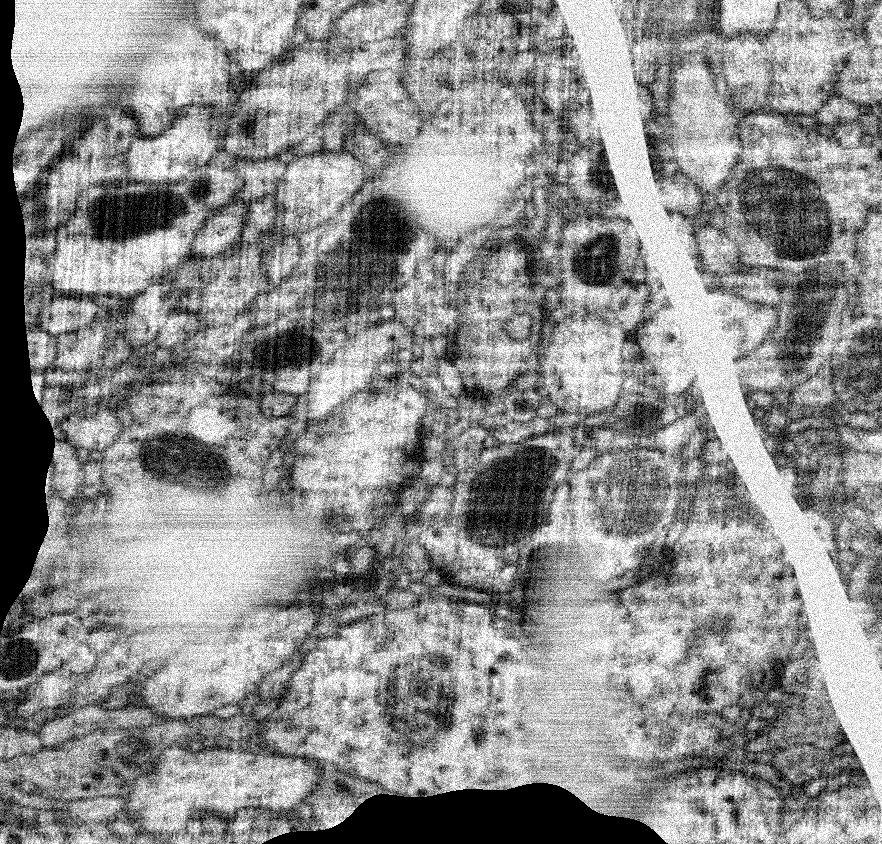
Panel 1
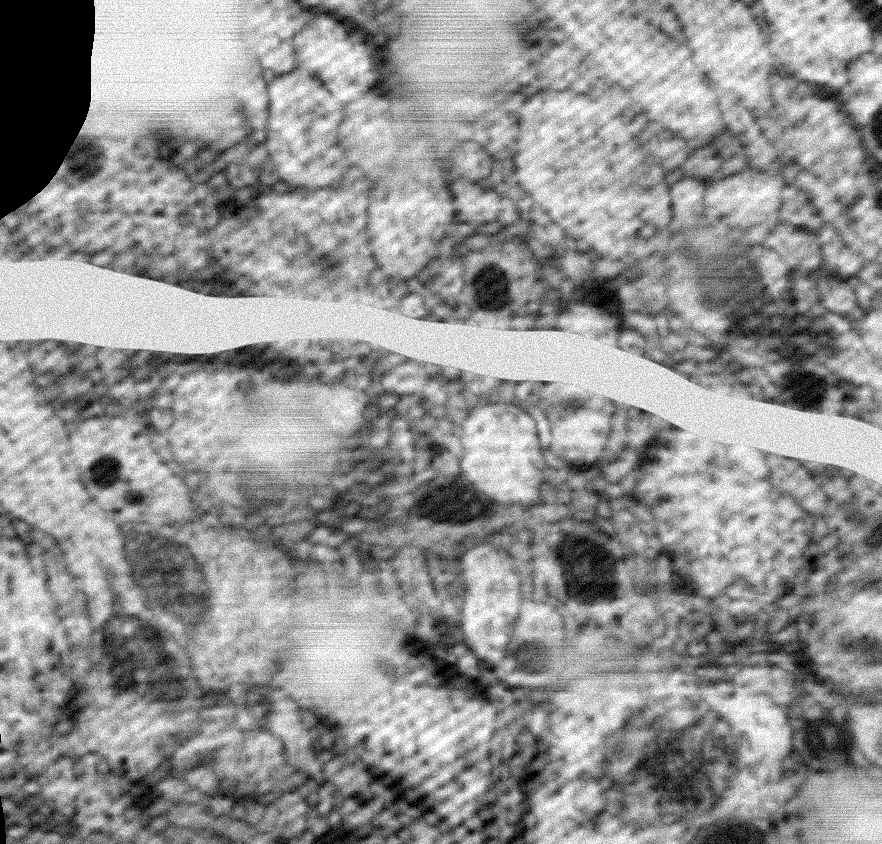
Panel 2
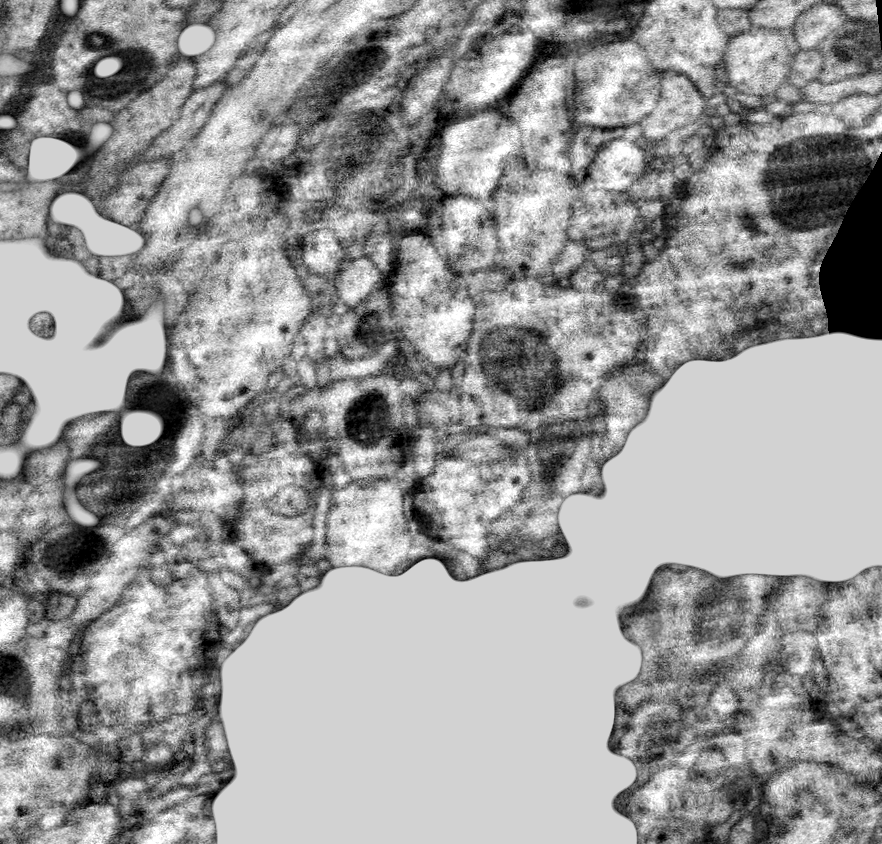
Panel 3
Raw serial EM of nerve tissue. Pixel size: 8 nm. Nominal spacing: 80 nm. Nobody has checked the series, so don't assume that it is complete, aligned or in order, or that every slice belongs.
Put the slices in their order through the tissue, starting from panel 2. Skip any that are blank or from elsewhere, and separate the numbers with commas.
2, 3, 1

